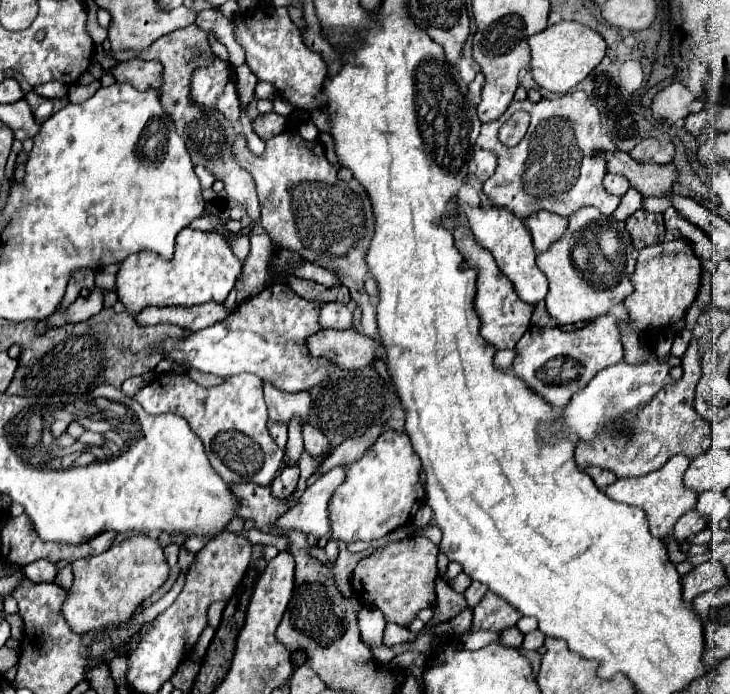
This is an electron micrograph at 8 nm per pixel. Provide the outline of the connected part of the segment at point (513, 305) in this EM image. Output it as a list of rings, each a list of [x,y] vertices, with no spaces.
[[[444,215],[444,227],[452,231],[452,235],[456,237],[456,247],[464,257],[464,267],[472,267],[478,271],[478,279],[476,279],[476,297],[474,297],[474,311],[480,317],[480,335],[496,349],[512,349],[516,347],[518,339],[528,331],[530,327],[530,315],[534,311],[532,305],[524,303],[518,299],[512,283],[508,277],[504,277],[498,271],[498,265],[492,257],[492,253],[488,253],[488,249],[480,247],[468,227],[466,215]]]

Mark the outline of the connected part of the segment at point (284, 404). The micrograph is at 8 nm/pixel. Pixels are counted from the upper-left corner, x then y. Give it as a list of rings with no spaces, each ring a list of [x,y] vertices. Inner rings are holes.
[[[264,383],[264,399],[268,403],[268,415],[272,421],[280,423],[290,423],[292,417],[300,419],[300,425],[308,423],[310,417],[310,407],[312,407],[312,397],[310,393],[284,393],[276,391],[270,383]]]

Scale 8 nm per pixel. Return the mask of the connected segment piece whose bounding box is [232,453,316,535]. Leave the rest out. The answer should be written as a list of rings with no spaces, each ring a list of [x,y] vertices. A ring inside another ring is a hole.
[[[302,453],[302,459],[298,462],[298,467],[300,469],[298,487],[296,487],[296,491],[288,499],[274,499],[274,495],[270,493],[268,487],[262,487],[262,485],[256,485],[256,483],[232,485],[232,491],[238,495],[238,499],[242,503],[238,515],[244,517],[246,521],[254,521],[254,527],[258,531],[278,535],[276,521],[290,507],[294,507],[300,501],[304,489],[307,488],[306,482],[308,477],[316,469],[316,459],[310,459],[310,455]]]

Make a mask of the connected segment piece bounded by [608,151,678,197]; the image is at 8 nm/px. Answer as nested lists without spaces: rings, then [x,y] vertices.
[[[618,151],[616,155],[608,155],[608,171],[624,175],[630,181],[630,185],[638,189],[644,197],[670,195],[674,181],[678,177],[676,165],[640,163],[624,151]]]

